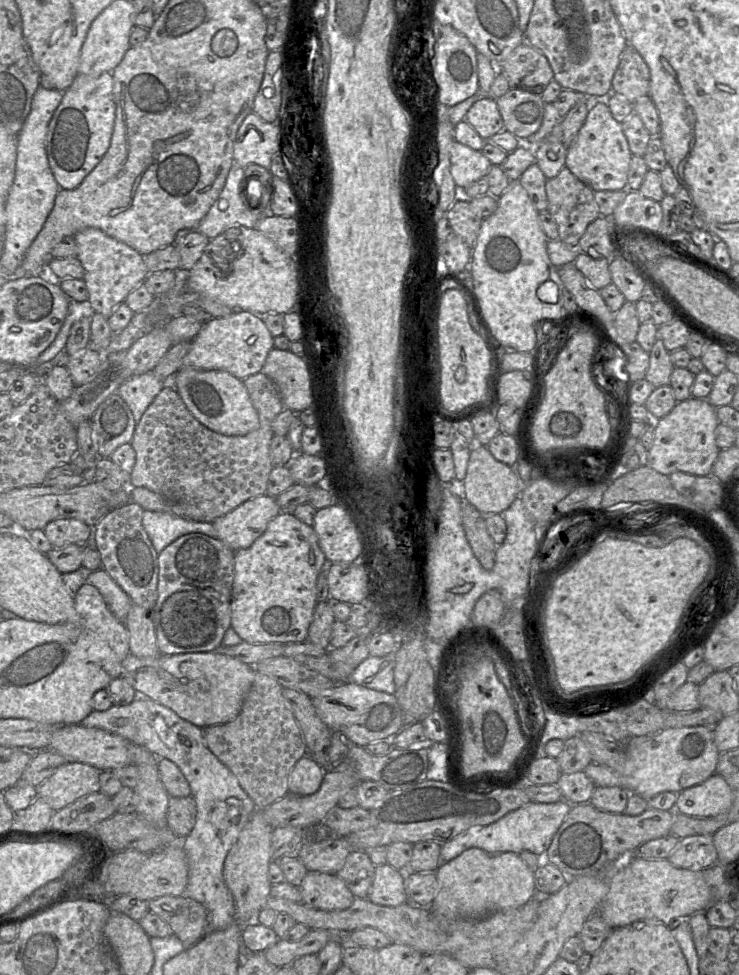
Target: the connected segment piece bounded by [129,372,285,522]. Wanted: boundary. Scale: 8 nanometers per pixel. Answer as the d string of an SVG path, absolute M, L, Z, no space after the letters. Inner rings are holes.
M263 372L242 380L251 402L258 412L259 427L243 436L226 436L201 424L188 410L171 385L167 383L136 423L131 445L136 453L135 465L130 473L129 487L147 488L169 501L188 502L202 511L200 521L212 522L244 501L266 494L269 474L273 468L270 459L270 442L274 435L272 422L285 408L273 381Z

